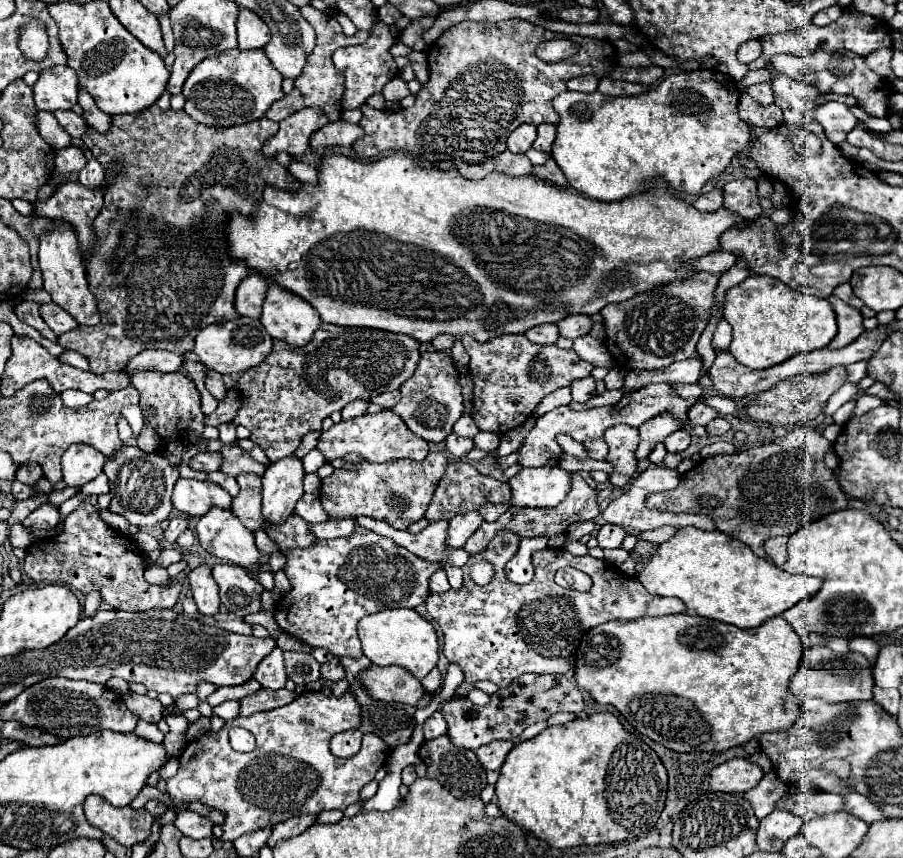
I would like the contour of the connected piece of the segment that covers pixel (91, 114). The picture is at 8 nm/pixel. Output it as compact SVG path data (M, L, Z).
M80 89L80 93L78 93L78 103L82 105L84 115L88 115L88 123L90 123L98 133L108 133L108 131L110 131L110 121L112 121L112 117L106 115L106 113L102 113L102 111L96 107L94 99L92 99L84 89Z

